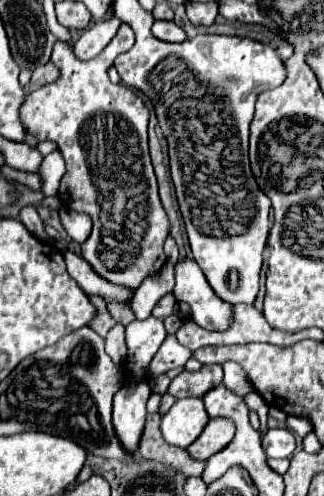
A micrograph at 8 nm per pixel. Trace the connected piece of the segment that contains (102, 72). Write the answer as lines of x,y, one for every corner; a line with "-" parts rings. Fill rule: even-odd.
121,23
117,35
109,41
109,45
93,59
79,61
73,53
73,47
61,39
57,39
51,55
51,63
59,69
59,79
43,85
41,89
27,95
19,109
19,117
23,127
37,137
37,141
55,141
59,153
67,163
67,171
61,179
59,197
73,211
87,213
93,219
93,231
89,239
81,245
81,255
91,263
101,277
111,283
127,285
137,289
139,283
159,271
165,265
163,243
169,235
169,219
159,201
157,181
149,159
147,149
147,123
149,109
142,97
125,85
113,85
107,77
107,69
113,65
119,53
125,53
133,47
135,37
133,29
127,23

